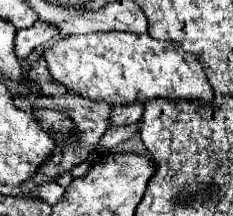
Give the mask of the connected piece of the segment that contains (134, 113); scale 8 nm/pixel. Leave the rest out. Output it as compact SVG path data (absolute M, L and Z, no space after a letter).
M136 104L136 108L112 108L110 114L110 126L126 126L136 124L142 118L142 104Z

